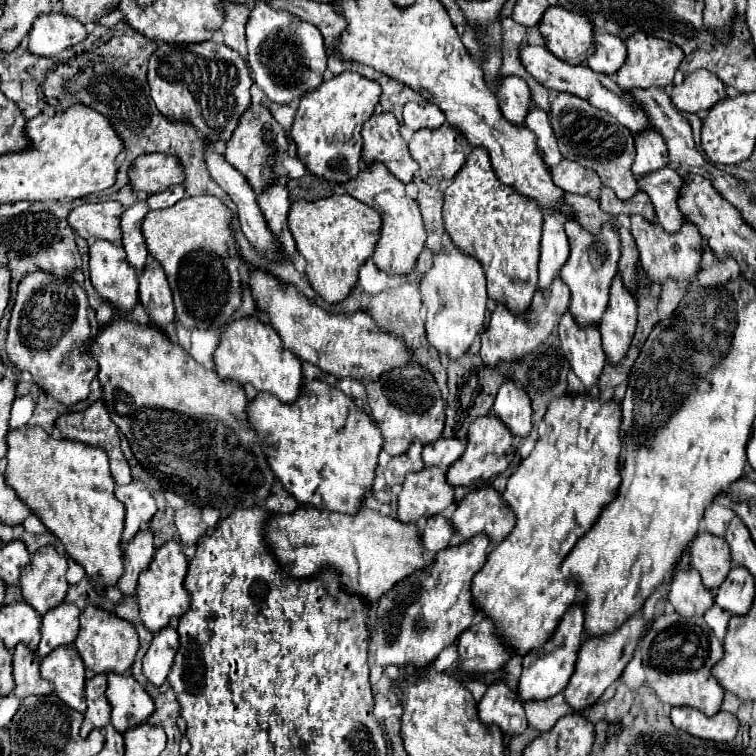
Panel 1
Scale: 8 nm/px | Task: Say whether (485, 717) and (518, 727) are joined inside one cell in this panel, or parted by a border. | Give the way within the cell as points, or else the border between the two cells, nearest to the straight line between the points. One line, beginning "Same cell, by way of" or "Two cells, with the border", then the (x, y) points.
Same cell, by way of (505, 720), (506, 727)

